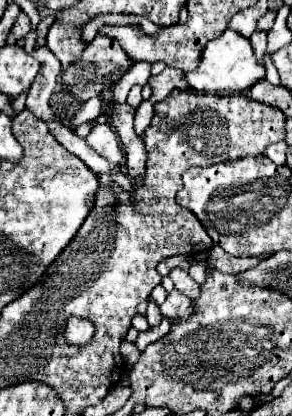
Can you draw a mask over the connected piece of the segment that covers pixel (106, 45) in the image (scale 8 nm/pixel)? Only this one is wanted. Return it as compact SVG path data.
M99 33L85 49L85 55L81 55L81 59L77 59L69 69L63 71L61 75L61 81L63 81L63 89L69 91L69 97L75 99L75 101L87 101L91 97L97 97L103 89L103 85L109 83L109 77L117 71L117 69L123 69L123 71L129 71L133 67L133 61L131 57L123 51L123 47L119 45L117 39L109 37L109 35L103 35Z

